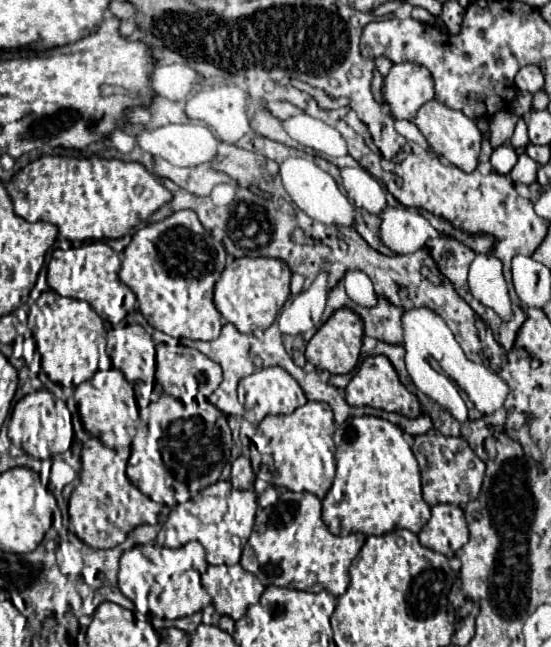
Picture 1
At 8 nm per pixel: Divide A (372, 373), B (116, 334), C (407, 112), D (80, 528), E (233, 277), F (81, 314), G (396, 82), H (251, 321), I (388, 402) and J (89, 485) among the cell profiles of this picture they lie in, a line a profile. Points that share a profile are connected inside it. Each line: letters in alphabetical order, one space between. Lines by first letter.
A I
B
C G
D J
E H
F

